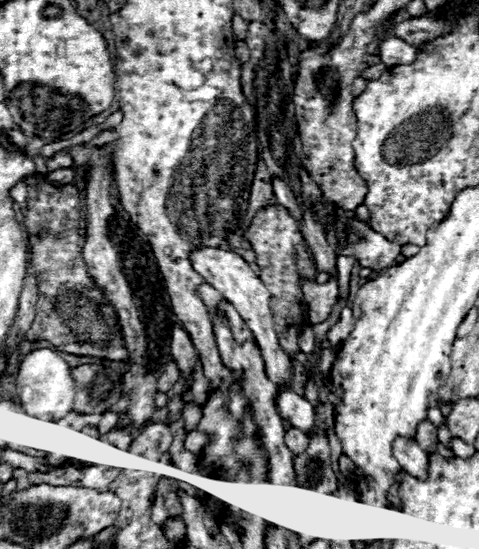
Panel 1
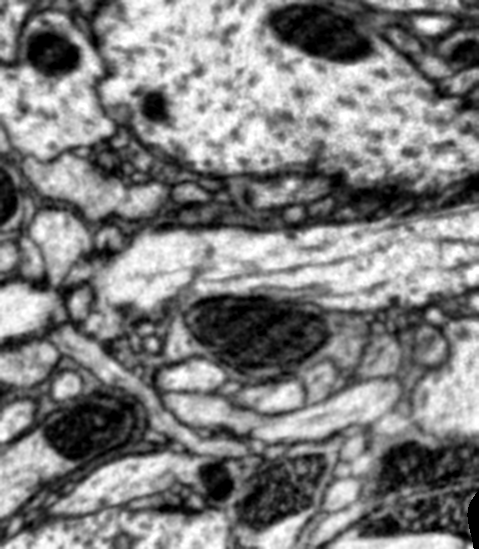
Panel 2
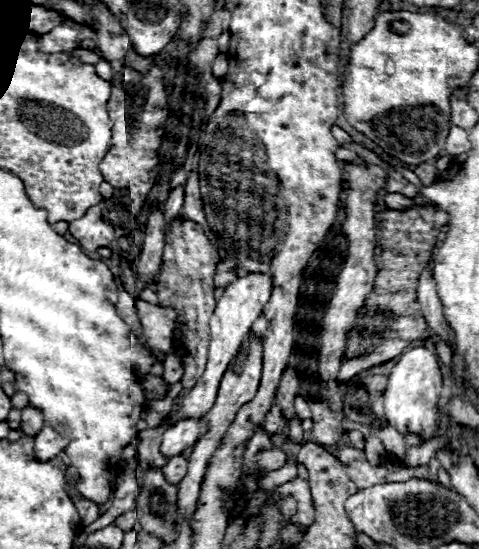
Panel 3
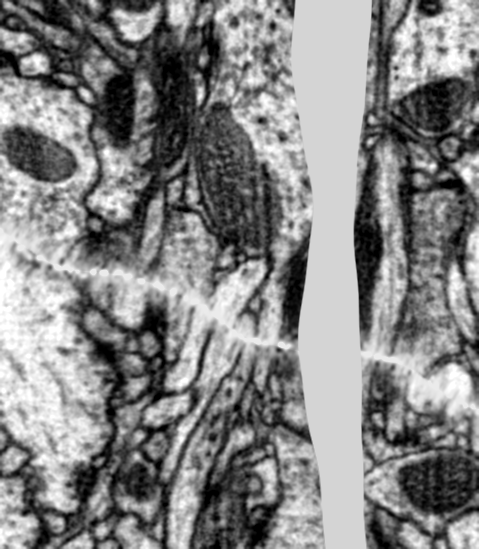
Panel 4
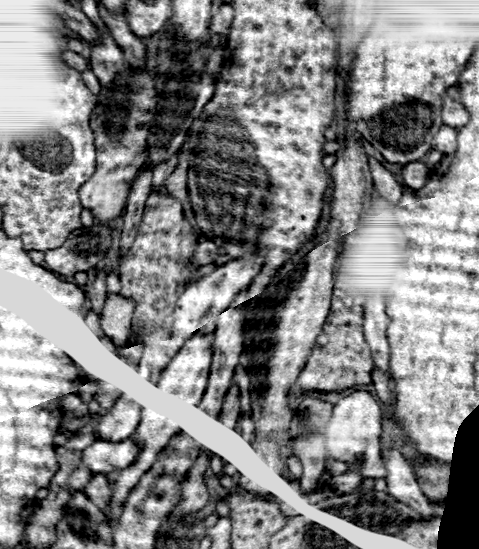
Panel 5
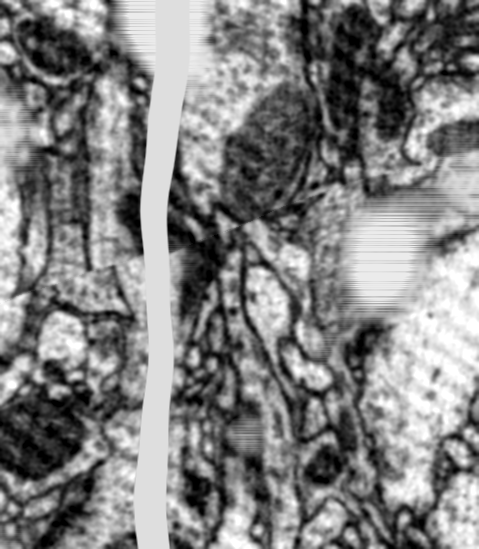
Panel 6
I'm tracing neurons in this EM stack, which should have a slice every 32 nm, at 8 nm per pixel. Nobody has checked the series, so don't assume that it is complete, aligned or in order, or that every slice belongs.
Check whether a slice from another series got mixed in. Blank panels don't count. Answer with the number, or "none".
2

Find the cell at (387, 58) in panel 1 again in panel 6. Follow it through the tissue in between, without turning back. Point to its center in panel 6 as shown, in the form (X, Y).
(468, 61)

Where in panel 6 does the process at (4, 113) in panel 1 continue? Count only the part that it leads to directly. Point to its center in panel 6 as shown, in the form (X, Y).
(6, 54)

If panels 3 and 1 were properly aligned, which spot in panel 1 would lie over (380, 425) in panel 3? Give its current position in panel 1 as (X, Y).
(81, 412)

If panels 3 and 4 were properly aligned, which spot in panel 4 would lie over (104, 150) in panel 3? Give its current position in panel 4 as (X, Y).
(91, 181)

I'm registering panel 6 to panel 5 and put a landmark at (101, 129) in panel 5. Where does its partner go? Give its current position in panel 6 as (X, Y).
(402, 119)

